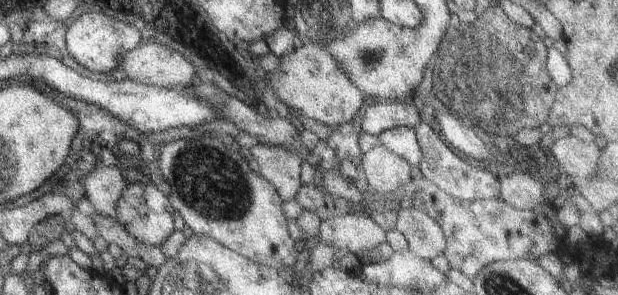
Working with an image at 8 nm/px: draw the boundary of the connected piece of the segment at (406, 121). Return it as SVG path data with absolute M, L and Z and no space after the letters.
M384 100L381 103L363 105L361 115L361 132L378 136L379 133L392 127L412 129L421 120L417 109L408 104L397 103L396 100Z

